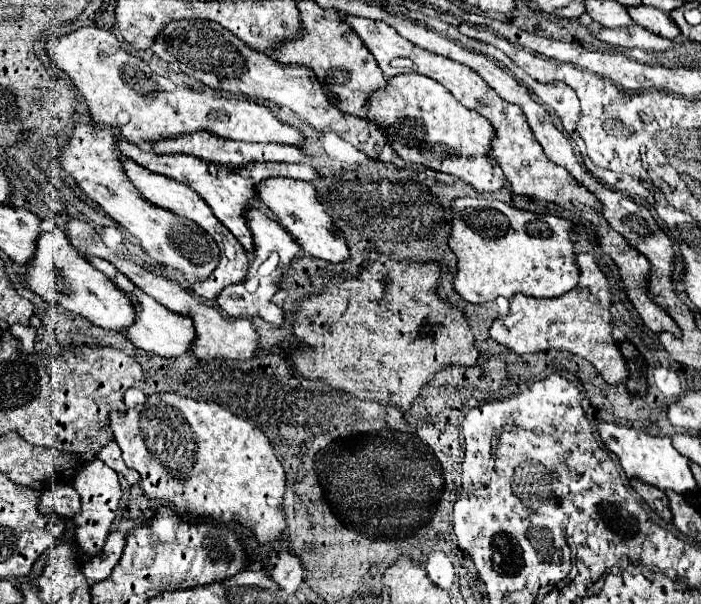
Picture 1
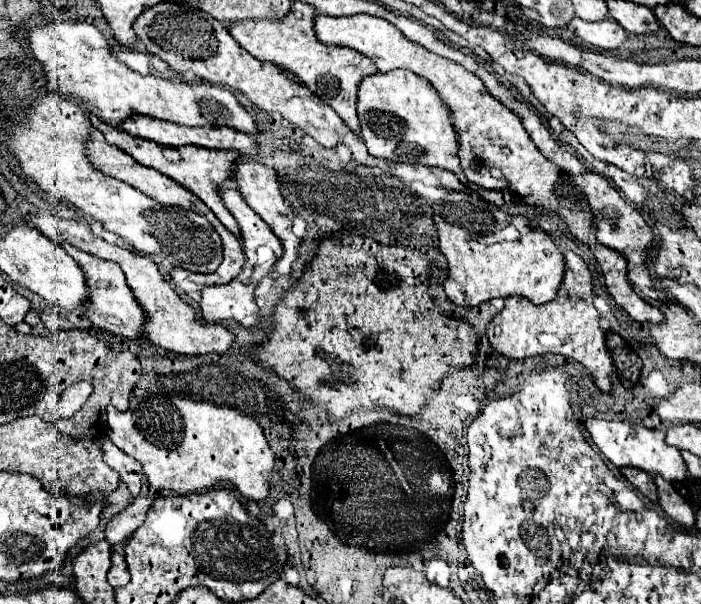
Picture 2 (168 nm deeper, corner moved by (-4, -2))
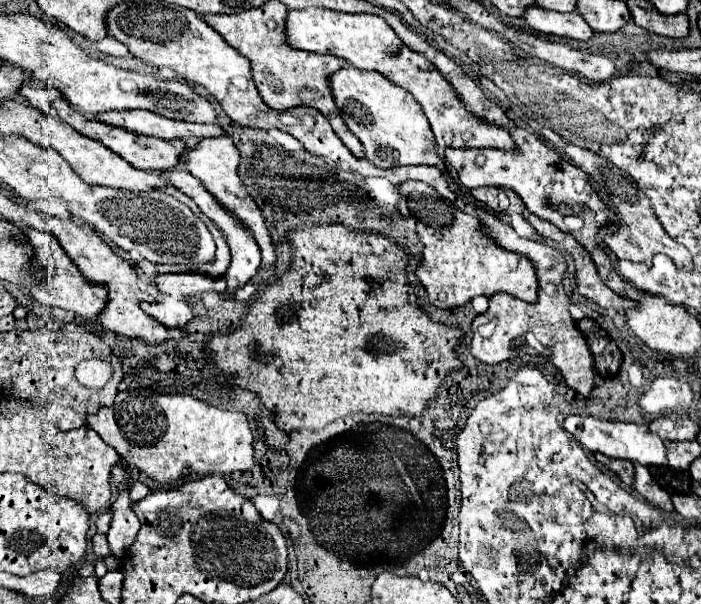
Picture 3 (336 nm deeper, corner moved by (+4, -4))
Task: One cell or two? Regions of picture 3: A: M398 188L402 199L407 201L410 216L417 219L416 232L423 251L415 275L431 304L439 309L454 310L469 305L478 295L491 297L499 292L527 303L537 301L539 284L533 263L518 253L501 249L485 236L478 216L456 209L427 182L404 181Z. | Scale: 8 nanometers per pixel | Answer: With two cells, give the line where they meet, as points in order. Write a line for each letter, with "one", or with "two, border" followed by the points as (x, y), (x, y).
A: one

